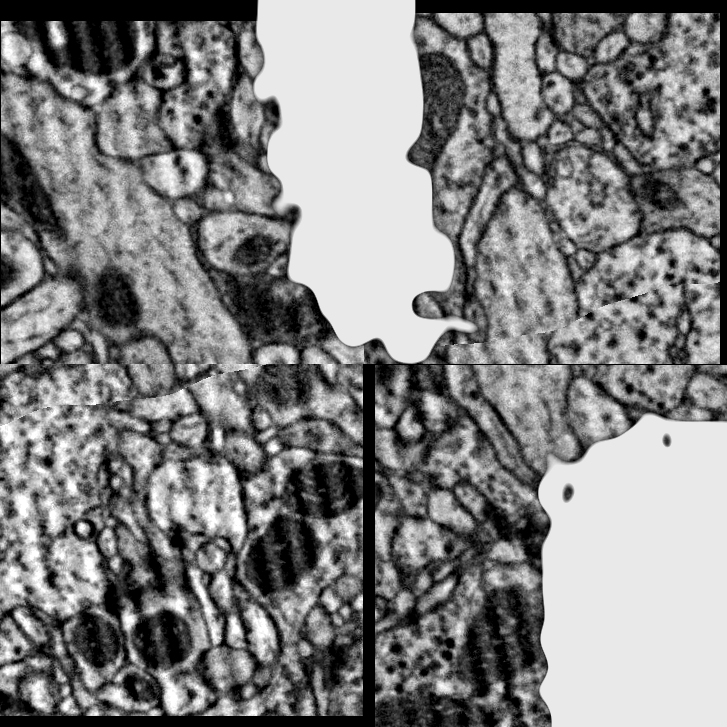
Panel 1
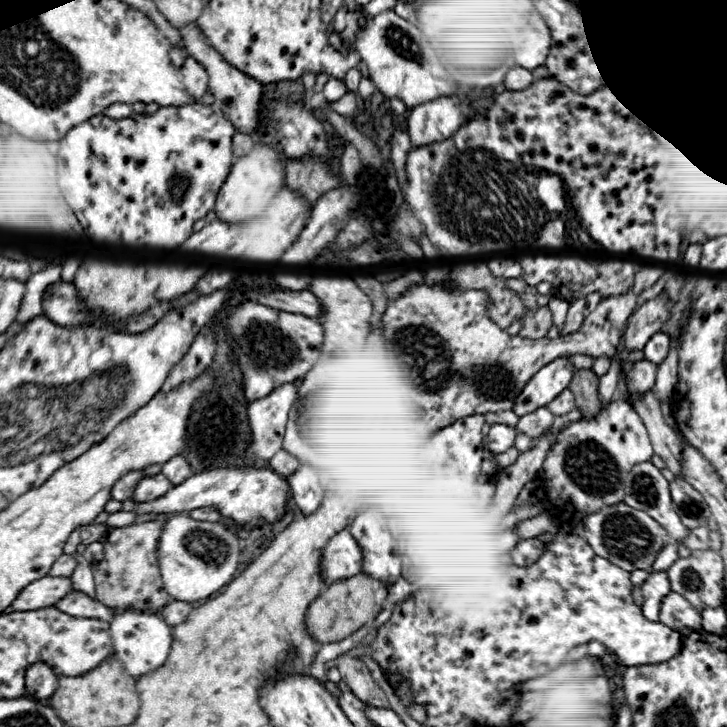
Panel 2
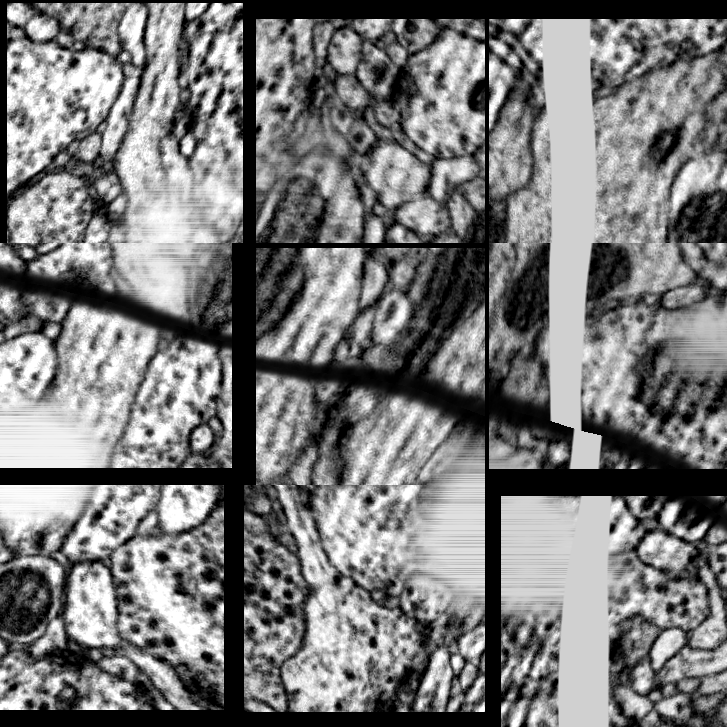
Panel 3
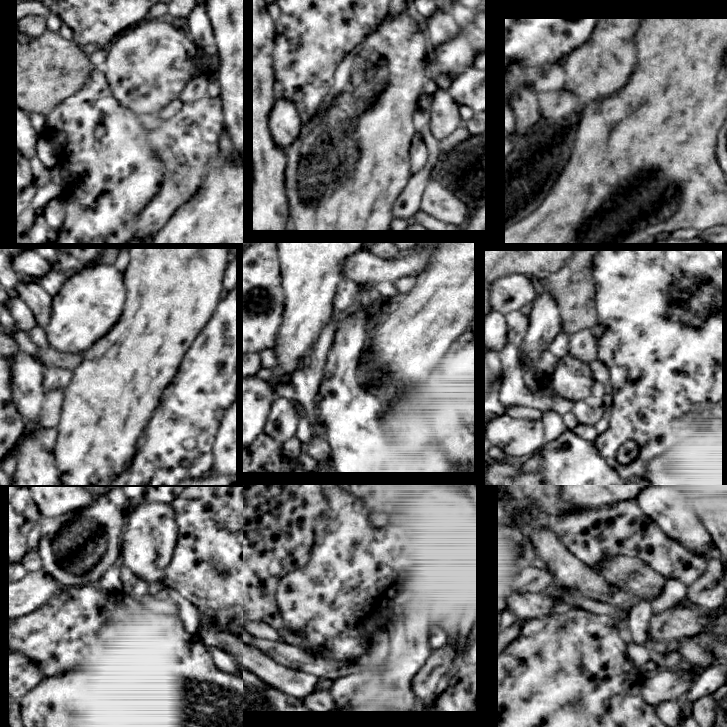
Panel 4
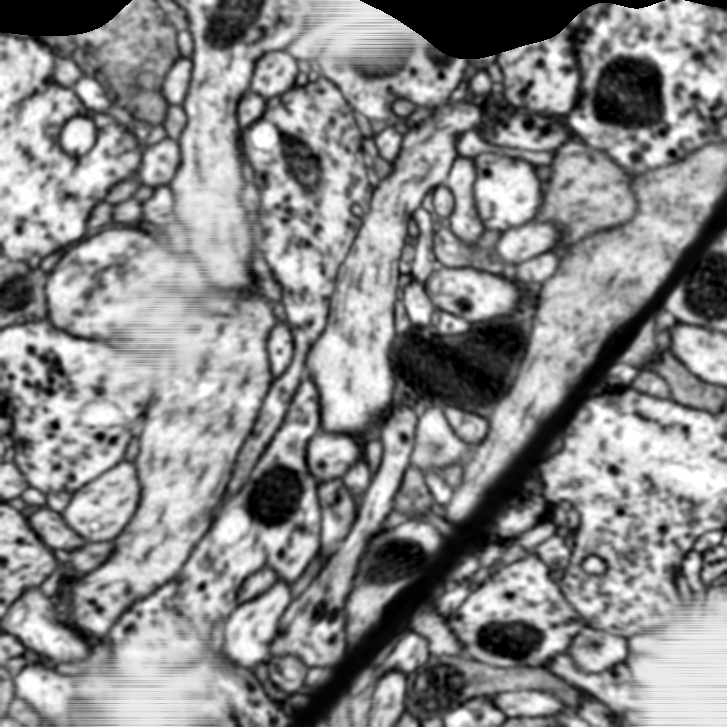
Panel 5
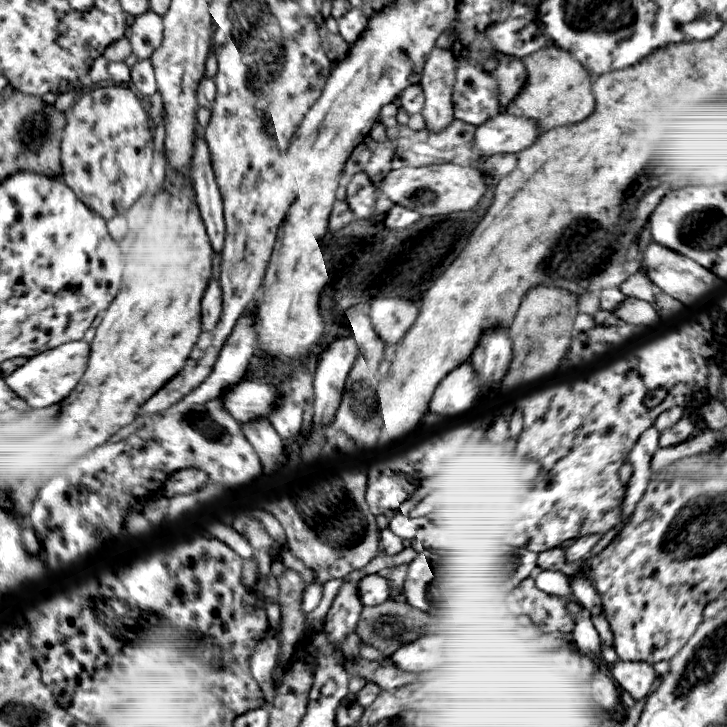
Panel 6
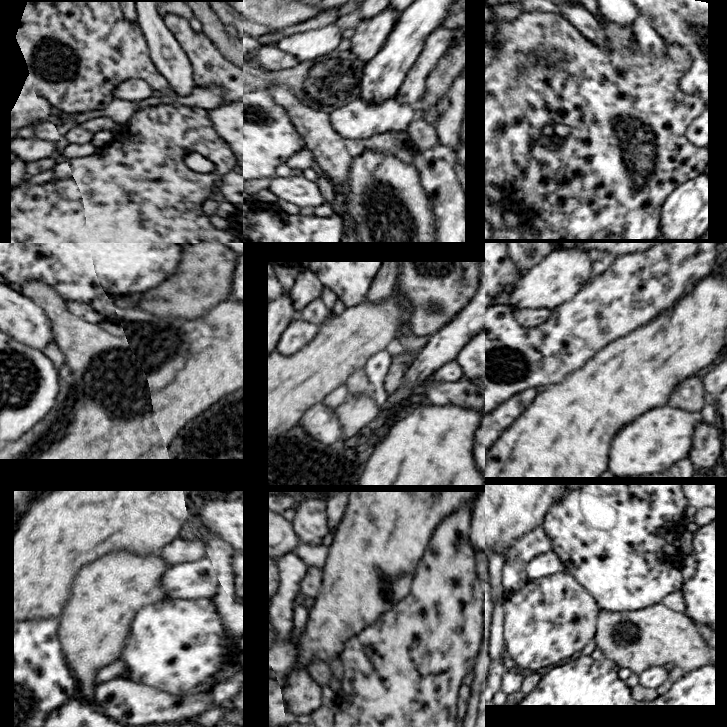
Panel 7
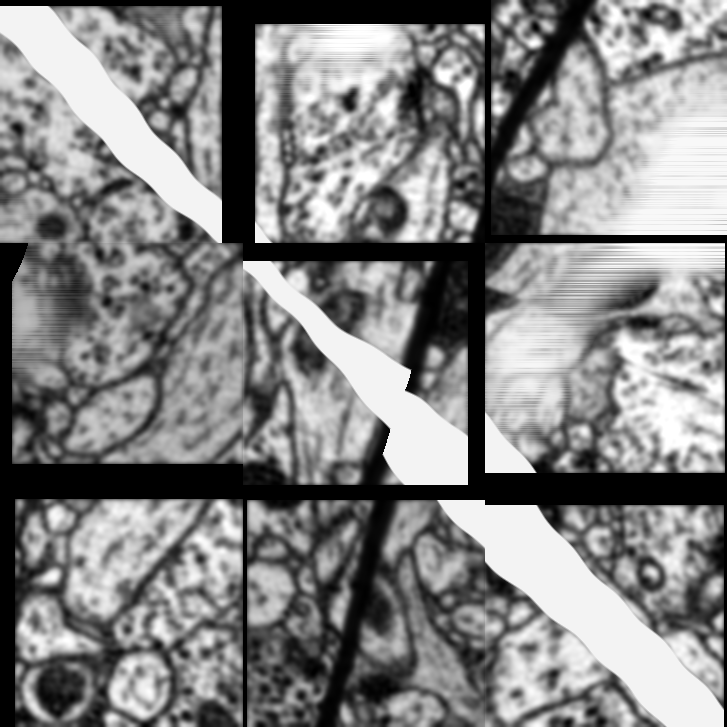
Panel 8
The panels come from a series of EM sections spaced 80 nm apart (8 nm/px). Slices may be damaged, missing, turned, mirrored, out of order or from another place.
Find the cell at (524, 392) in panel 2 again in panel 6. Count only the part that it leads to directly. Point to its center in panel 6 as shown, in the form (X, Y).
(344, 618)

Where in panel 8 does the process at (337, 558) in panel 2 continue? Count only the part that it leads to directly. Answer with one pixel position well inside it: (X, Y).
(549, 415)

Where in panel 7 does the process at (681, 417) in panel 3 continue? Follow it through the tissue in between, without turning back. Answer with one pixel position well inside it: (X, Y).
(106, 229)

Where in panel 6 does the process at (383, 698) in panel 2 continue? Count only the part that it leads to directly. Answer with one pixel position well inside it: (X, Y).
(632, 312)

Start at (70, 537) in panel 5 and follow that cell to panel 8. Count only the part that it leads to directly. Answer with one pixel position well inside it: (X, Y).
(58, 415)

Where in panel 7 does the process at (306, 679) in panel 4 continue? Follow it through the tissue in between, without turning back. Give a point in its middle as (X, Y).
(616, 7)

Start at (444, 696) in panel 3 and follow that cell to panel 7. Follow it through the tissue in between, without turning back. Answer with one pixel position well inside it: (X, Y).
(368, 38)

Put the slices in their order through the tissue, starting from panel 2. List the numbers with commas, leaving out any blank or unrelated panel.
2, 1, 6, 5, 7, 8, 4, 3

